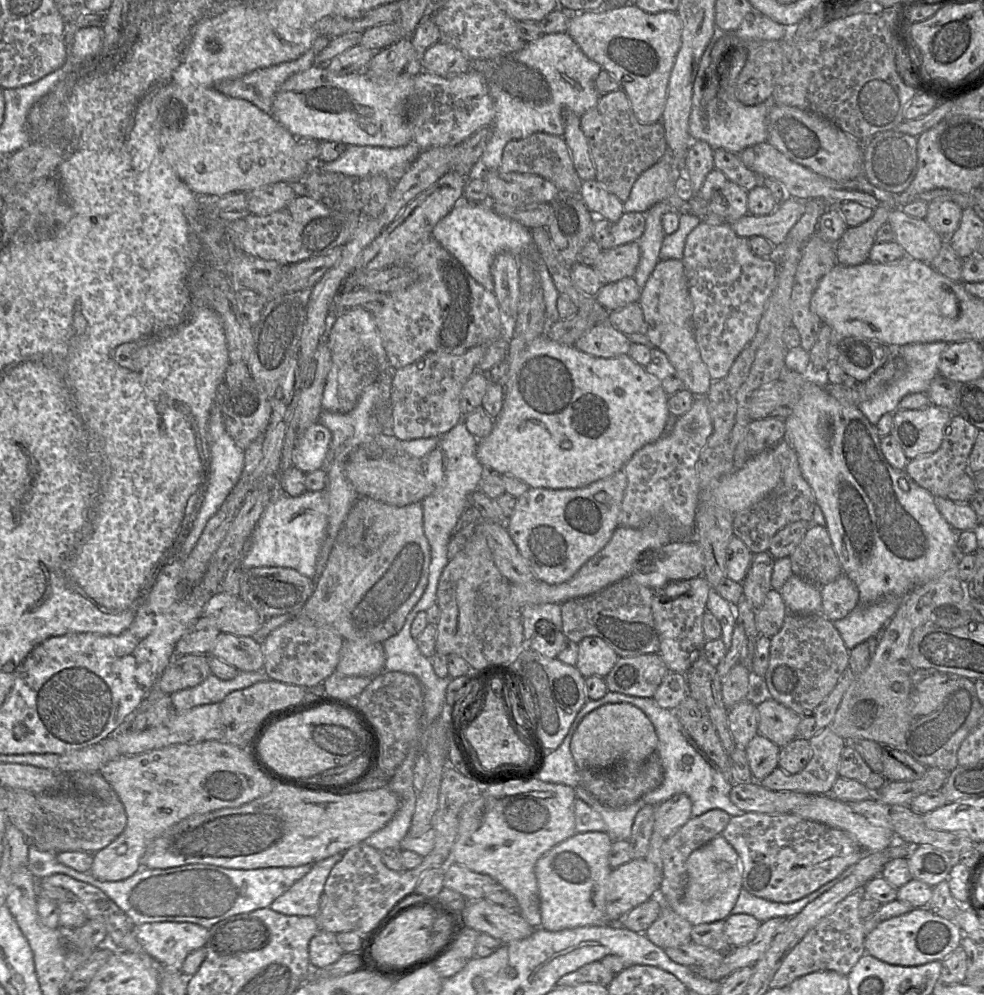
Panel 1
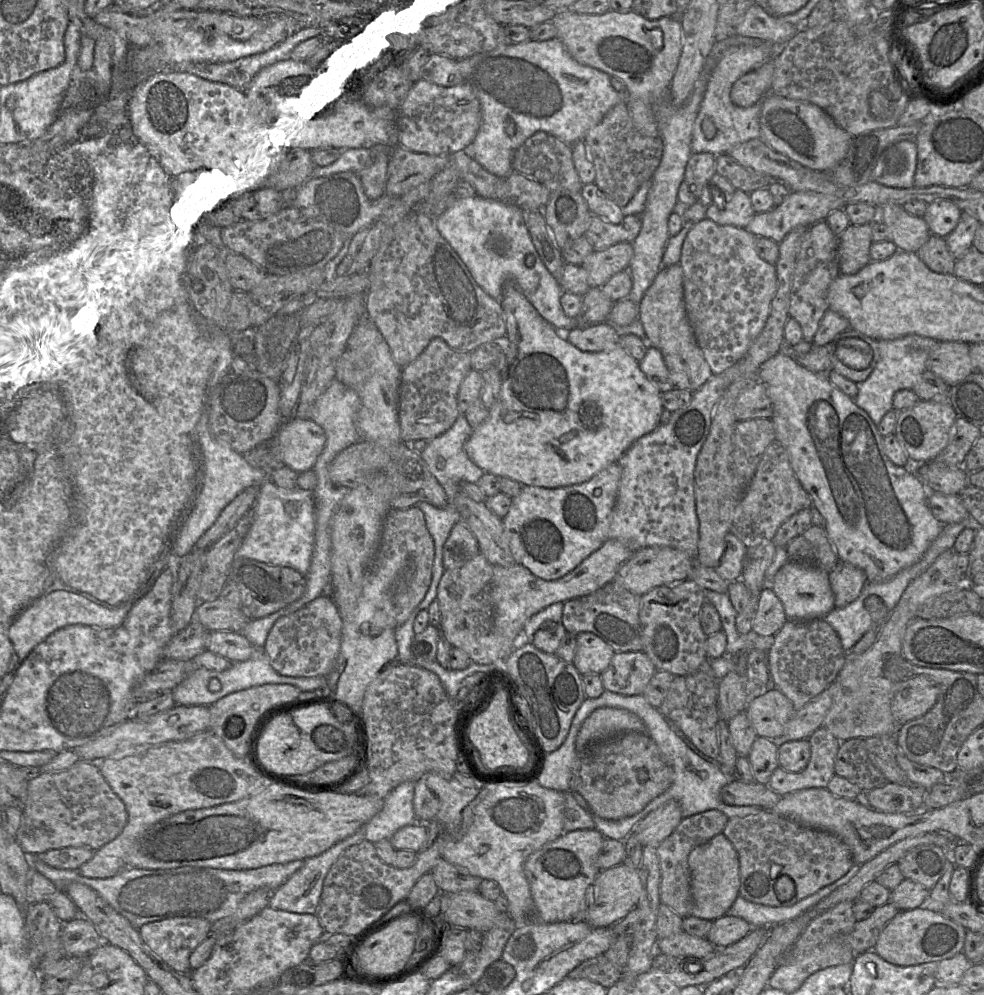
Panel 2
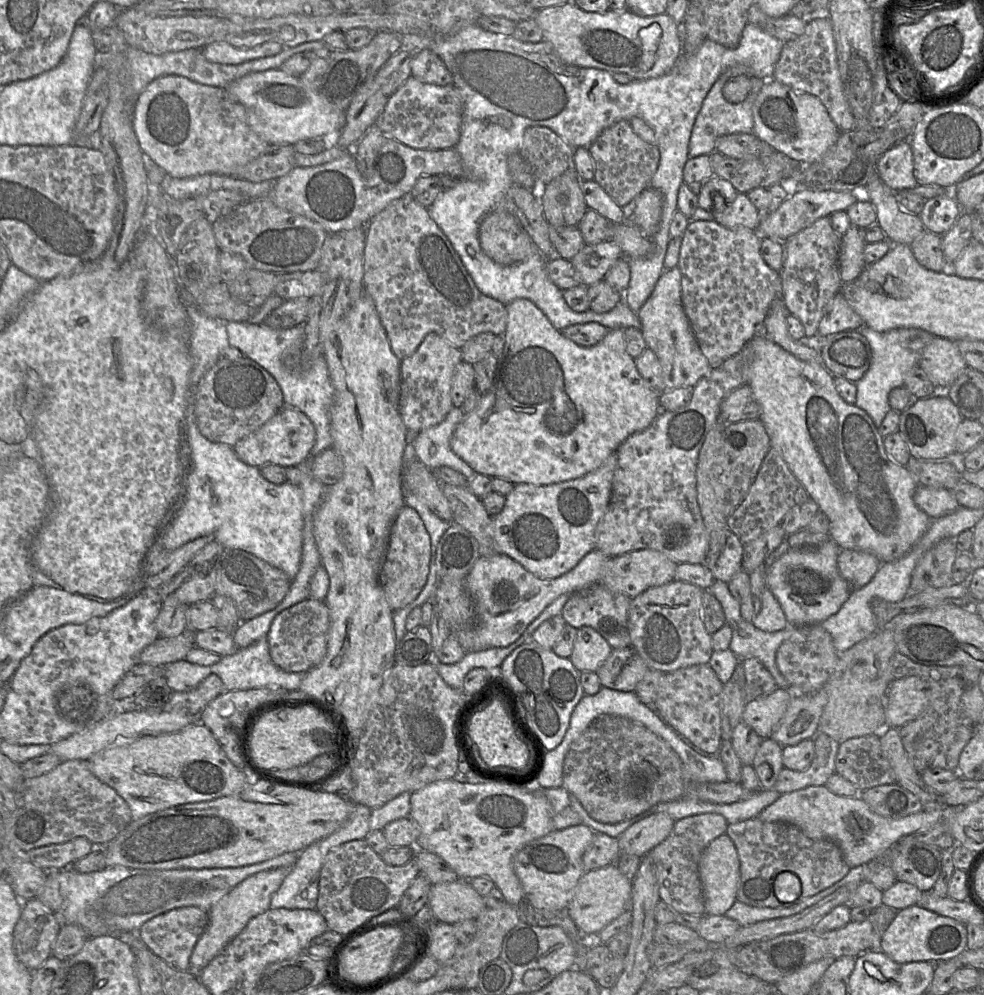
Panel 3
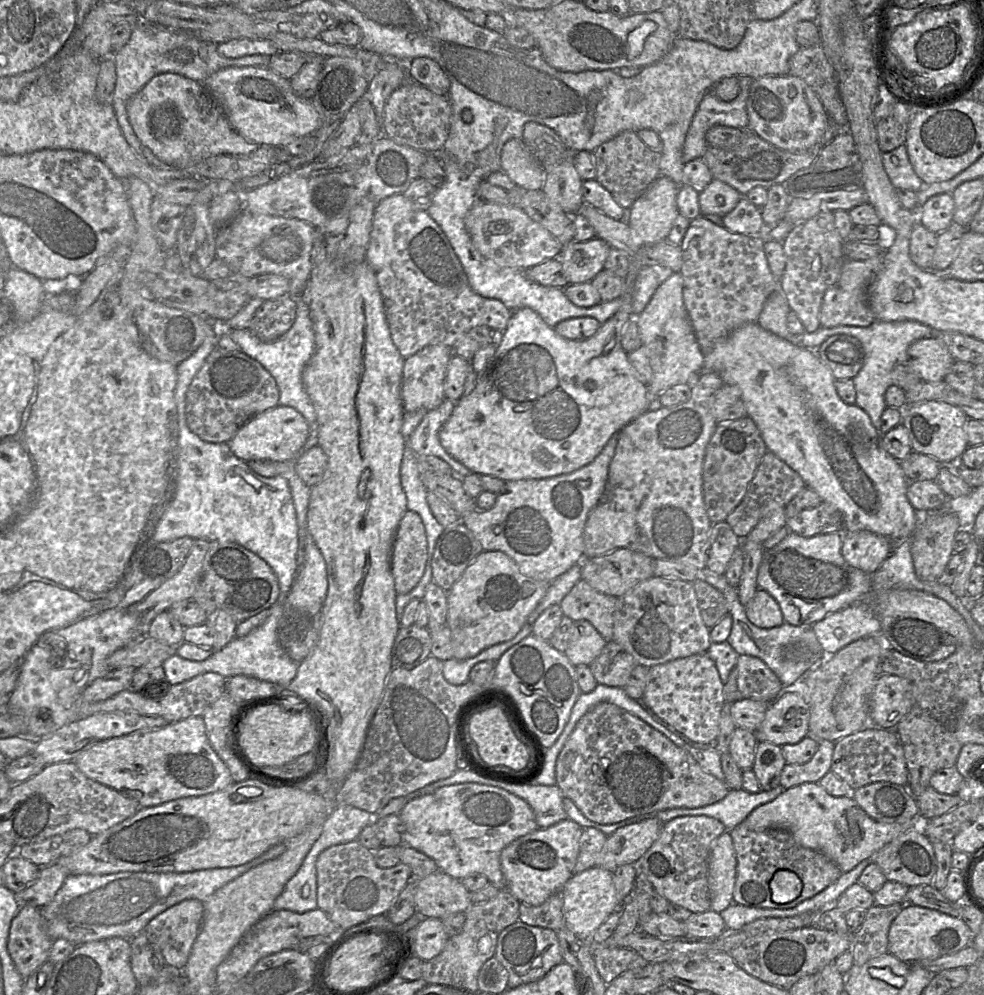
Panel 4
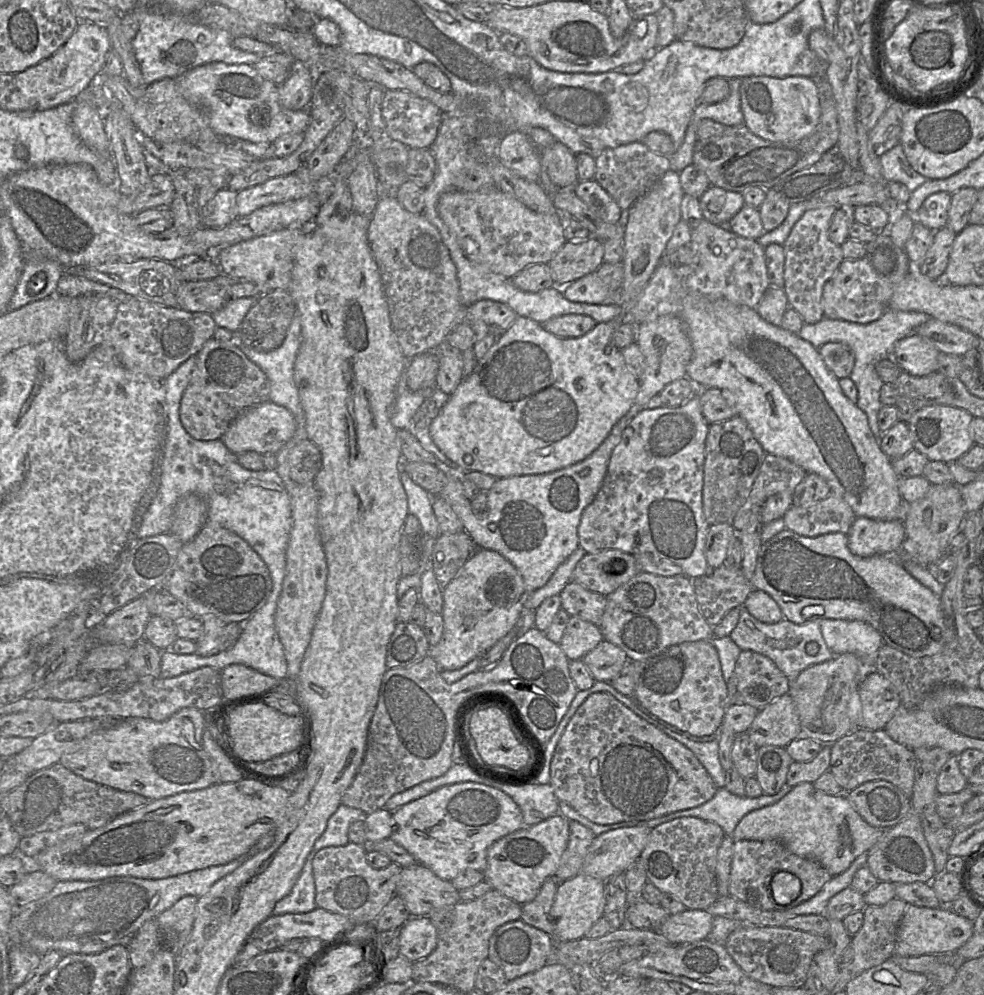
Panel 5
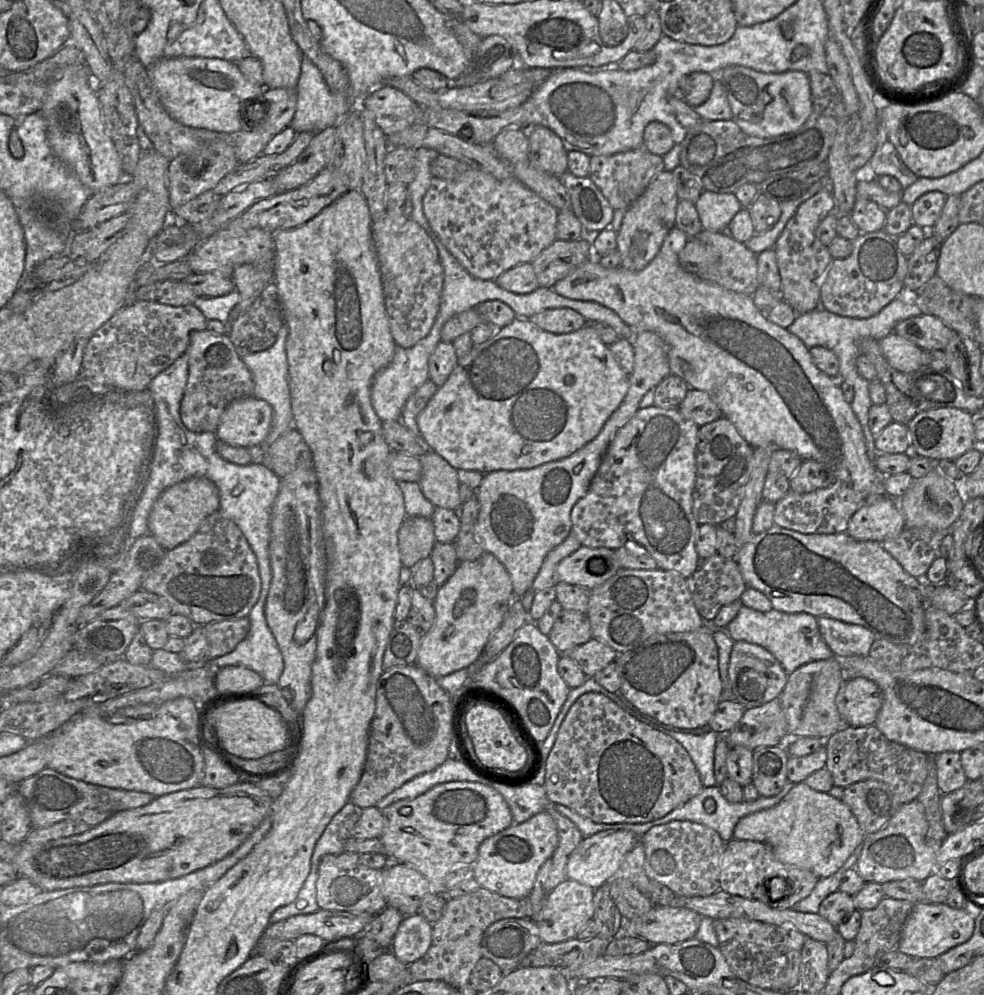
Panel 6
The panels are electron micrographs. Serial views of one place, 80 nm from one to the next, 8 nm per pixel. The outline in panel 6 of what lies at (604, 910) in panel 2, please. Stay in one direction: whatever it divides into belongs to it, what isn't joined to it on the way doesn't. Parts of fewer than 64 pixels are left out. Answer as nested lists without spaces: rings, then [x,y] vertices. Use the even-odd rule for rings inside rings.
[[[567,879],[556,886],[546,897],[541,912],[534,917],[542,943],[556,944],[575,939],[593,919],[595,889]]]

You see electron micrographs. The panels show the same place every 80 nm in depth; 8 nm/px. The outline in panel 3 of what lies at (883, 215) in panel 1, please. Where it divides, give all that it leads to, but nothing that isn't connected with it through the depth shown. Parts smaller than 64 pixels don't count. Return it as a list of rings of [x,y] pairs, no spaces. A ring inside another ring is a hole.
[[[851,225],[841,237],[839,274],[844,284],[857,279],[867,267],[864,259],[865,245],[864,228]]]

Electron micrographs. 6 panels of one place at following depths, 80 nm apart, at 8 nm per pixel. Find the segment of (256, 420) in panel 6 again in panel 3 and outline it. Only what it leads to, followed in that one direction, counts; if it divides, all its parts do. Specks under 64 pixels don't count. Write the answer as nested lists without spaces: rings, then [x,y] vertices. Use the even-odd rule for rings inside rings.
[[[283,407],[259,429],[238,441],[236,445],[233,446],[233,450],[243,462],[254,467],[260,468],[266,464],[295,467],[310,456],[315,439],[315,428],[309,418],[294,407]]]

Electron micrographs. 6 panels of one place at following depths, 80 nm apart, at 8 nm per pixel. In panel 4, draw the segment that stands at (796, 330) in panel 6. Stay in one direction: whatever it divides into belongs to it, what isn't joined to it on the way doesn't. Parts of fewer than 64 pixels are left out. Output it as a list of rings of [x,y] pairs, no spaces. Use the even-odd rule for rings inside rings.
[[[875,320],[867,327],[836,326],[832,328],[819,327],[812,333],[804,332],[798,336],[801,346],[810,350],[818,347],[833,335],[849,335],[856,338],[862,345],[864,364],[858,374],[852,379],[856,391],[855,405],[864,410],[871,419],[873,426],[879,431],[881,415],[887,407],[884,400],[886,389],[893,385],[891,371],[898,364],[905,364],[909,346],[922,338],[934,336],[934,330],[929,326],[913,320],[885,322]]]

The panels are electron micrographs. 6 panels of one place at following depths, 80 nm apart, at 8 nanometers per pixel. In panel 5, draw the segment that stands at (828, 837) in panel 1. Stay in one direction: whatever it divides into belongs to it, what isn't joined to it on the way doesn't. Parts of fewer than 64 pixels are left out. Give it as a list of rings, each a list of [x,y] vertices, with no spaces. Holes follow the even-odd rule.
[[[738,840],[733,844],[730,869],[729,896],[752,907],[768,911],[786,911],[815,896],[832,876],[818,862],[791,853],[775,840]],[[779,871],[794,874],[801,881],[801,894],[789,904],[777,904],[772,898],[770,883]]]

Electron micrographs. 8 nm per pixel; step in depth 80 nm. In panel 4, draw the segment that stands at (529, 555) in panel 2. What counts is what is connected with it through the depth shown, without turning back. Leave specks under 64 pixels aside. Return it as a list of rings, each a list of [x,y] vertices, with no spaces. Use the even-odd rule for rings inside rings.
[[[619,432],[615,433],[604,446],[602,451],[597,455],[597,457],[588,465],[570,473],[563,474],[555,477],[545,478],[545,479],[528,479],[519,481],[508,481],[505,482],[502,490],[496,495],[496,501],[493,507],[487,511],[474,510],[467,515],[464,515],[464,519],[461,523],[473,534],[476,540],[480,543],[483,551],[500,551],[510,557],[518,566],[520,572],[525,576],[534,579],[536,581],[544,581],[552,583],[556,578],[561,576],[567,570],[569,570],[573,565],[584,559],[584,540],[583,540],[583,530],[587,517],[591,510],[600,501],[608,480],[609,466],[612,458],[615,454],[616,446],[619,439]]]

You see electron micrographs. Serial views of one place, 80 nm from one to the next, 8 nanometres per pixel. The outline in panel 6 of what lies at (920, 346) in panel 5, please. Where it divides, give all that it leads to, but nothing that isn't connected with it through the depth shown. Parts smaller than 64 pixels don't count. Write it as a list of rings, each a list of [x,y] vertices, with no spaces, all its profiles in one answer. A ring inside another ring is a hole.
[[[894,332],[882,338],[879,345],[888,364],[898,371],[910,373],[929,366],[927,351]]]

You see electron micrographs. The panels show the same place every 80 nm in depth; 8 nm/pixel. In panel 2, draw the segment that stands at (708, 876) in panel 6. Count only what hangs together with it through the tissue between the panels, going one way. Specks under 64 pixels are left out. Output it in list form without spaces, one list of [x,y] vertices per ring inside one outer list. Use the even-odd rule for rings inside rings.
[[[715,809],[683,818],[672,834],[657,847],[661,871],[660,903],[667,905],[683,918],[692,916],[693,910],[688,856],[694,848],[722,833],[728,819],[724,813]]]

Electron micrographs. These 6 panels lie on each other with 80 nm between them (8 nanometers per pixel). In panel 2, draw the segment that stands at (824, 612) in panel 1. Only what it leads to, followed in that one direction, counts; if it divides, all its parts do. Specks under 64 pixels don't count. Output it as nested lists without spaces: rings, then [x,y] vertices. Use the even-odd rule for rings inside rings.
[[[839,561],[829,572],[829,582],[835,598],[835,608],[843,608],[858,598],[867,578],[863,570]]]

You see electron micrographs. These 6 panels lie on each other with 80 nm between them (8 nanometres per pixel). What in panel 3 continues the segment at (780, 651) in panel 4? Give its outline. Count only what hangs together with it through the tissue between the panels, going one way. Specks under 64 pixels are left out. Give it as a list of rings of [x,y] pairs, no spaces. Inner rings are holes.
[[[716,579],[708,591],[720,602],[725,614],[726,623],[732,629],[729,649],[740,659],[749,657],[758,659],[771,673],[777,686],[786,690],[789,687],[789,683],[777,667],[776,653],[781,643],[787,637],[788,626],[783,630],[775,632],[764,632],[756,628],[752,622],[748,622],[742,617],[740,603],[730,593],[728,584],[721,580]]]

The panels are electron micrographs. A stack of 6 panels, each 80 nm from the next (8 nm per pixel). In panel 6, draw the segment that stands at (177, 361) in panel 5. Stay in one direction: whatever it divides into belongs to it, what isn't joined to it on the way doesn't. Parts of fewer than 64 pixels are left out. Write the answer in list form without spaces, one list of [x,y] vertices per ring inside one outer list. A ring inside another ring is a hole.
[[[151,301],[129,303],[88,340],[80,377],[98,385],[141,391],[183,356],[194,331],[207,329],[208,320],[194,305],[170,306]]]

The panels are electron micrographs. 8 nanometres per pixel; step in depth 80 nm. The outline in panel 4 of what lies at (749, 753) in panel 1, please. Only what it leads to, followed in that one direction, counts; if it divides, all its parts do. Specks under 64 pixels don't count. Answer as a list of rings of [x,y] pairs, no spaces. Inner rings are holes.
[[[767,741],[757,743],[752,770],[763,791],[770,791],[779,786],[781,772],[785,765],[781,746]]]

